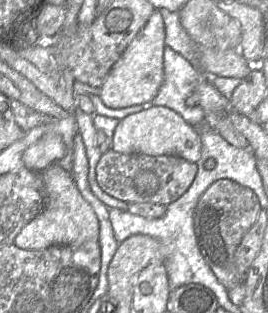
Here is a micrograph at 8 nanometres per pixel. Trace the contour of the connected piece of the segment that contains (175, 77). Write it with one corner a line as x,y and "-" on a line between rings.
169,46
163,52
164,81
151,102
151,106
167,107
192,126
204,120
203,108
198,104
193,108
185,105
187,97
195,93
200,81
200,71
181,54

